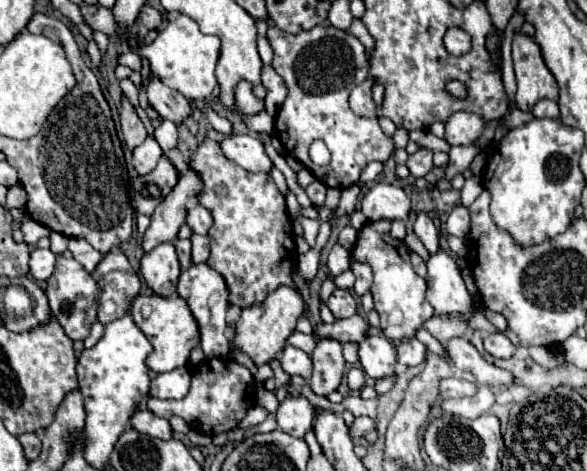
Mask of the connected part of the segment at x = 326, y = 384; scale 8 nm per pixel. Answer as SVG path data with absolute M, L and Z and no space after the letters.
M320 339L314 353L314 373L310 377L310 387L316 395L328 397L338 389L344 375L344 357L342 347L336 339Z

